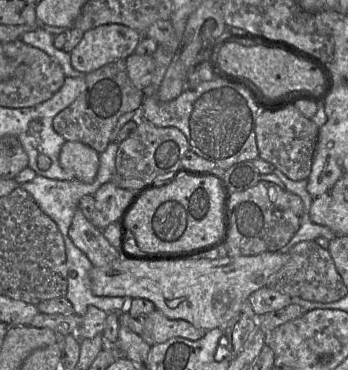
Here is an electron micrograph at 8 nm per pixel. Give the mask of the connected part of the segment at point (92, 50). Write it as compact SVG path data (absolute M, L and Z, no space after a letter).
M105 24L84 32L80 43L70 52L72 67L92 72L108 63L126 59L139 44L142 34L122 24Z

